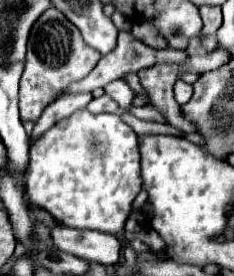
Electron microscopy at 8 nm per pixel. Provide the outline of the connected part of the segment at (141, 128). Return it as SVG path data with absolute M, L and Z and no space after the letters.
M125 113L121 115L121 118L127 125L129 125L135 133L139 136L145 135L175 135L175 136L183 136L184 133L179 129L175 128L170 124L162 124L157 122L147 122L140 120L130 113Z

